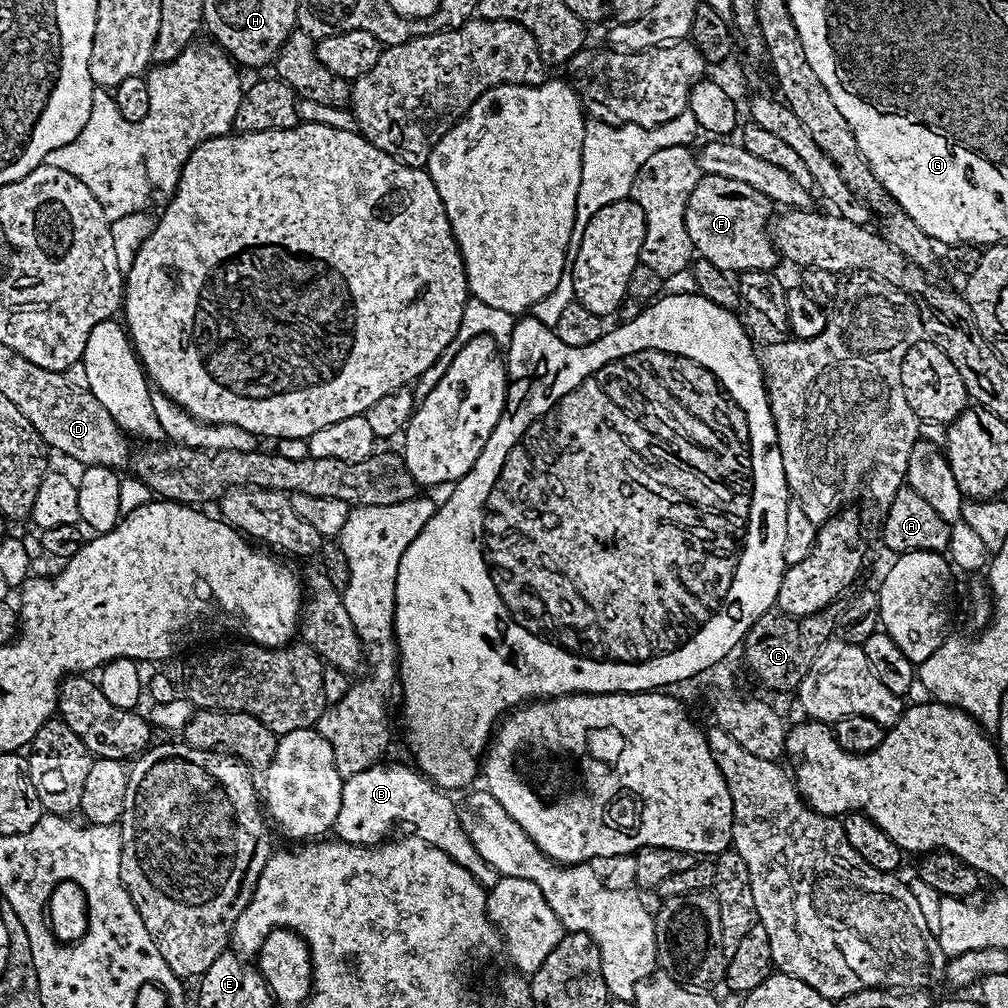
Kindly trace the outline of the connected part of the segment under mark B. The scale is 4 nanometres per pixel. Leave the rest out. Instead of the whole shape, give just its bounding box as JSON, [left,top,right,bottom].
[335,764,500,886]

